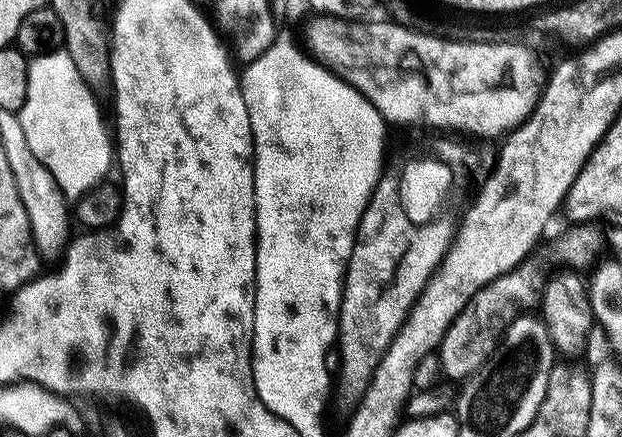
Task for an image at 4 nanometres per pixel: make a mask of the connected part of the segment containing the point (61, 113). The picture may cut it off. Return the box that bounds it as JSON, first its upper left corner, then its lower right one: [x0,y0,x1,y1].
[18,50,112,202]

